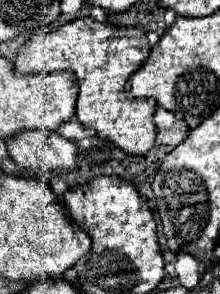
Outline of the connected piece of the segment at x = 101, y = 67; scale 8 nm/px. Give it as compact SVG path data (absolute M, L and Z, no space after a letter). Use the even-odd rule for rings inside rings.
M91 16L77 18L57 30L36 32L17 52L17 74L39 74L69 70L79 82L77 118L85 128L97 130L97 136L113 142L129 156L143 156L155 142L153 114L157 102L151 98L127 98L125 82L149 56L149 44L141 28L117 28L109 22L99 24Z

